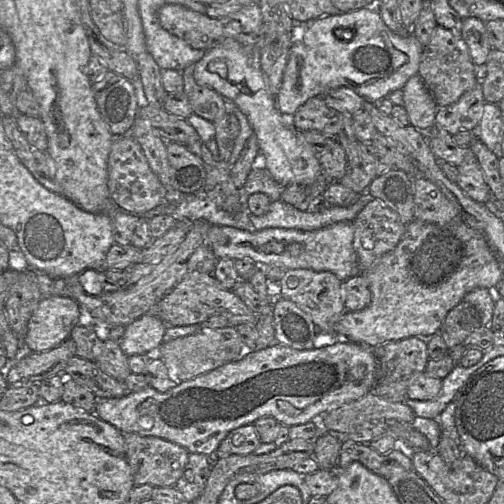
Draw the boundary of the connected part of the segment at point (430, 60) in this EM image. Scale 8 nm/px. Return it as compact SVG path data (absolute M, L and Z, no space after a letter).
M440 25L436 26L429 43L423 49L418 74L424 81L438 107L445 107L455 103L464 93L472 89L477 81L481 83L481 70L474 65L468 45L462 35L458 31L451 31Z

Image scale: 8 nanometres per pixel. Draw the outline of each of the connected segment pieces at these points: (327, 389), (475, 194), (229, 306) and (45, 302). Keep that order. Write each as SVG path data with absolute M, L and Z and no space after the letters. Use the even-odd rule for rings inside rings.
M340 339L338 342L335 342L330 345L325 345L320 348L313 348L310 350L297 350L280 343L276 343L267 348L258 349L258 350L247 350L241 358L238 360L229 362L223 366L220 366L216 369L213 369L207 373L199 375L193 379L183 381L178 383L175 387L171 388L167 392L158 392L152 387L148 386L147 388L137 391L137 392L128 392L127 395L119 398L105 398L98 399L94 413L103 421L106 421L124 433L136 433L140 436L156 436L162 439L176 443L185 449L189 453L202 453L207 456L214 456L218 447L224 438L234 429L241 426L252 424L256 420L262 417L273 417L280 424L286 425L288 427L305 424L311 421L318 421L321 416L326 414L330 409L338 407L342 404L346 404L355 400L360 399L366 395L369 391L372 391L377 375L377 361L374 355L373 348L367 347L361 343L355 343L349 340ZM279 401L286 401L290 403L294 408L297 409L296 415L289 415L283 412L278 405Z
M476 157L465 160L458 166L456 182L463 192L477 202L487 203L491 197L491 190L485 182L484 175Z
M197 271L185 275L150 310L155 310L155 315L170 326L201 324L212 316L223 316L227 319L229 325L236 327L245 323L255 325L258 317L232 290L224 288L213 274Z
M68 296L43 297L31 315L23 347L28 352L44 352L66 340L80 318L80 306Z

